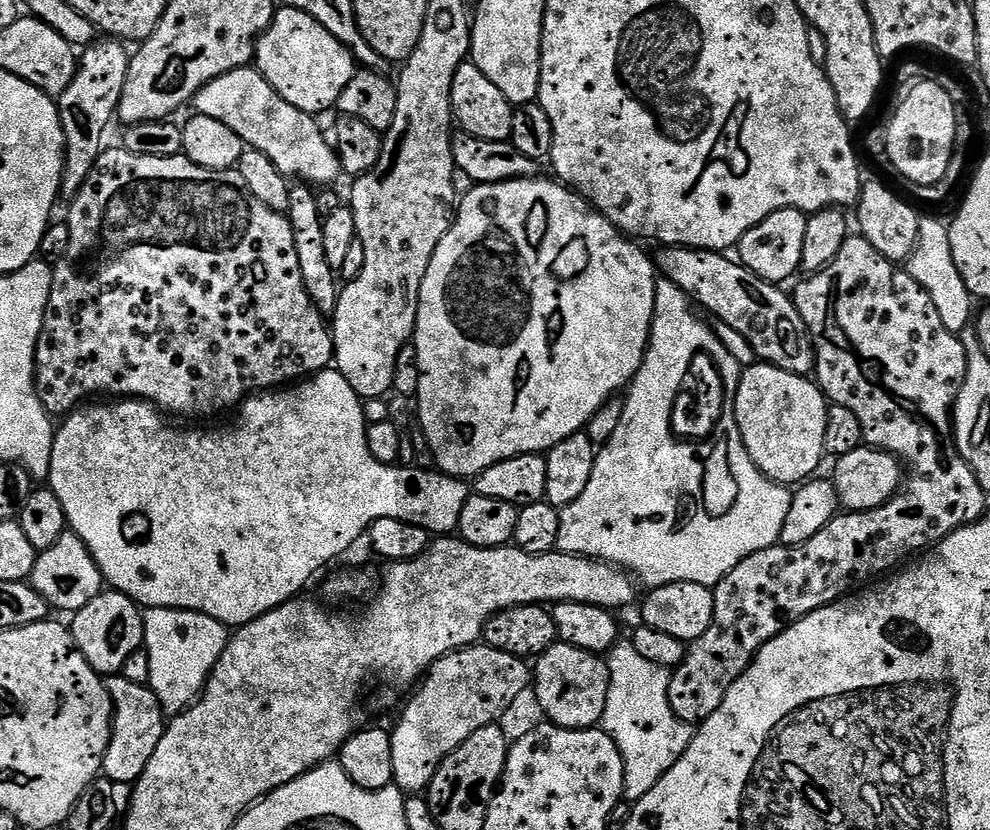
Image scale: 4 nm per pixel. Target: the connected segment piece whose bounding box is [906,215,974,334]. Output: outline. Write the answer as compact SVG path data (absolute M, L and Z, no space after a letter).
M925 215L920 222L918 242L911 256L906 261L906 271L926 294L930 294L930 302L934 302L934 310L938 310L938 318L942 318L942 326L946 330L963 334L969 331L974 320L974 298L970 290L966 290L966 282L962 282L962 274L958 274L958 266L954 266L954 250L950 250L949 225L932 216Z

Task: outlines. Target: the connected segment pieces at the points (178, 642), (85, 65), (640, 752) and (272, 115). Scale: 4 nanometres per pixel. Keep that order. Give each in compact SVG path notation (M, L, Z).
M150 608L143 618L143 651L150 658L147 685L158 698L165 717L171 718L199 700L218 658L222 658L222 650L226 650L230 632L222 622L206 614L181 608Z
M115 38L100 39L79 53L74 82L70 82L70 86L66 86L66 90L58 98L64 135L64 169L60 179L60 196L68 202L76 197L78 190L82 190L86 178L90 178L90 170L94 170L105 147L104 135L112 120L114 124L117 119L122 90L126 86L129 49L124 49L127 47Z
M631 642L617 643L606 656L610 670L610 690L606 694L606 710L602 727L618 746L624 763L624 800L642 799L682 758L694 735L693 725L682 722L674 714L668 697L672 681L669 669L642 658Z
M255 67L239 68L214 78L201 92L197 92L194 107L199 115L214 118L214 122L222 122L222 126L230 126L230 130L234 130L234 134L242 138L245 146L251 151L266 154L266 158L270 158L270 162L274 162L274 166L278 166L278 170L284 176L289 178L297 176L295 178L297 181L309 186L332 186L337 183L336 179L341 179L340 158L336 155L335 147L330 143L329 137L327 140L323 130L316 125L317 117L311 112L303 112L290 106L290 102L281 98Z

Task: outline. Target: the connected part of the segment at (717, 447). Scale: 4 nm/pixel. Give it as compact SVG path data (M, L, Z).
M657 279L648 351L644 353L644 363L637 370L635 380L627 389L622 422L618 422L618 430L614 430L612 437L597 451L594 470L590 474L590 482L586 482L586 490L582 490L582 494L578 494L578 498L574 498L574 502L566 505L560 513L560 529L556 543L559 551L567 552L570 556L587 556L589 560L599 560L627 570L633 577L638 578L641 585L648 584L649 589L674 582L694 582L715 589L720 580L726 578L726 574L730 574L734 566L738 566L738 562L750 558L750 554L758 554L758 550L773 547L779 541L782 522L786 522L786 514L790 511L792 501L792 492L785 485L769 480L750 458L736 421L736 391L740 385L742 367L715 336L713 325L708 322L703 324L696 317L695 311L697 312L697 309L688 295L678 290L674 282Z

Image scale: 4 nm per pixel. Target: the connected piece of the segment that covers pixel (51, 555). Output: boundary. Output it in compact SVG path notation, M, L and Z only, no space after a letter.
M66 530L54 546L50 546L45 552L39 553L36 557L36 565L30 577L30 585L38 594L45 599L53 609L61 608L67 614L75 614L82 610L91 600L100 595L105 587L104 575L94 562L90 550L78 538L76 533Z

